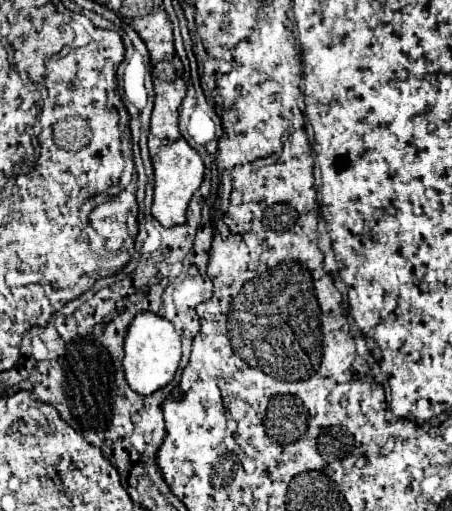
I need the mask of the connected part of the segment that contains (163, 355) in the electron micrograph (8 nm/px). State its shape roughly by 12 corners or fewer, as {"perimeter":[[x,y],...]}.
{"perimeter":[[138,314],[124,340],[130,388],[150,396],[172,382],[180,336]]}

